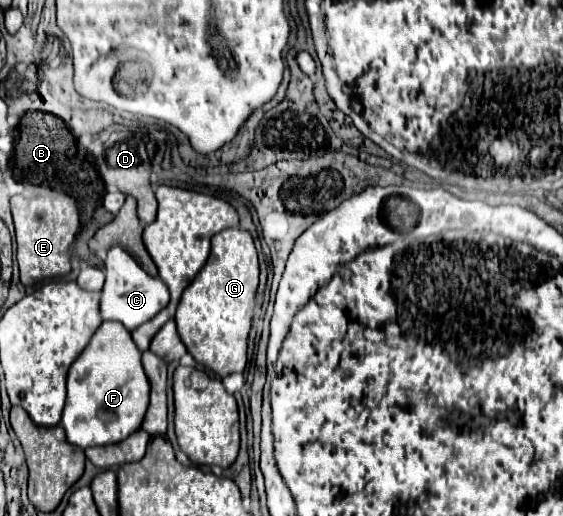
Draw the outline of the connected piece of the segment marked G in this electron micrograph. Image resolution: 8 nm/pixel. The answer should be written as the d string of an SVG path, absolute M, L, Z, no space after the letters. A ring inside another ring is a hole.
M225 229L211 239L211 255L177 307L177 331L193 359L219 377L241 373L247 365L247 339L253 321L259 263L253 237L245 229Z

